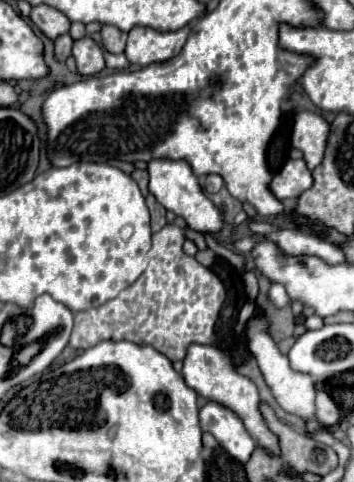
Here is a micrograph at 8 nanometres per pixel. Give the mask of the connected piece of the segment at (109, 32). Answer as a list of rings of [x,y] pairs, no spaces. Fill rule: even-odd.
[[[103,26],[101,28],[101,42],[103,42],[103,48],[111,54],[121,54],[125,50],[125,40],[127,40],[127,34],[121,32],[119,28],[115,26]]]

